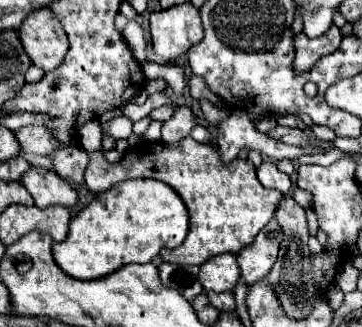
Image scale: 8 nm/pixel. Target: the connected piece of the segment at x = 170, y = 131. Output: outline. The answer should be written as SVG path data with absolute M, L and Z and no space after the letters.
M177 107L171 119L163 123L163 141L177 143L183 137L187 137L195 125L197 125L195 113L189 107Z

